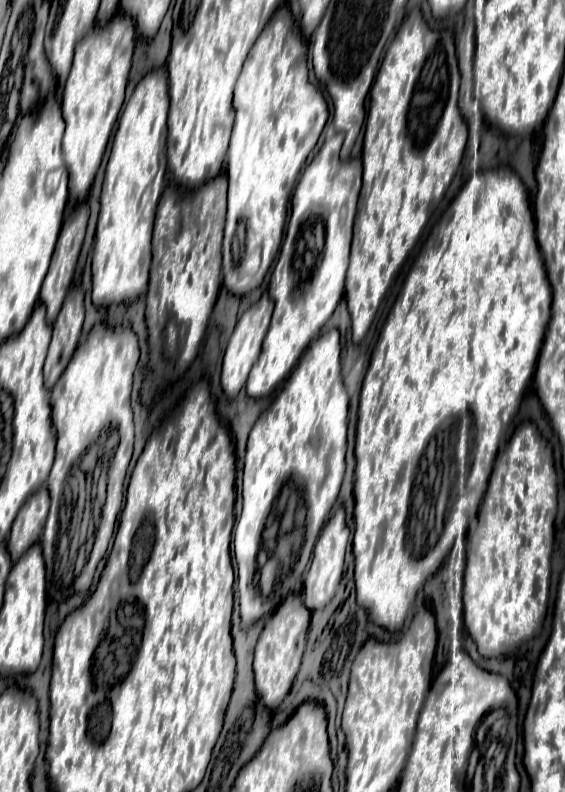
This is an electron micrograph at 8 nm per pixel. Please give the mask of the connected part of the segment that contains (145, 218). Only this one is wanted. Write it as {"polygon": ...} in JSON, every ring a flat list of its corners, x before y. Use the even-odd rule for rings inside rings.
{"polygon":[[154,68,136,84,118,120,102,184,102,208,92,254,92,302,98,306,132,302,148,286,152,222,166,174,168,104,166,70]]}

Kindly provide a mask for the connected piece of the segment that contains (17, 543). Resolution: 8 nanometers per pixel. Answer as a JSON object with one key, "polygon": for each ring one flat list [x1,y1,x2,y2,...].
{"polygon":[[40,486,20,508,8,536,8,552,12,560,18,560,20,554,40,538,48,514,48,504,48,490,46,486]]}

